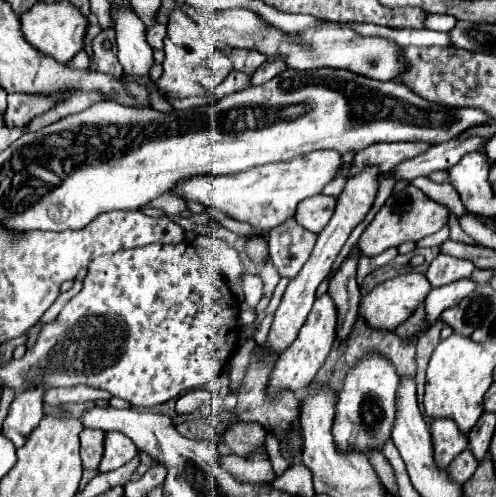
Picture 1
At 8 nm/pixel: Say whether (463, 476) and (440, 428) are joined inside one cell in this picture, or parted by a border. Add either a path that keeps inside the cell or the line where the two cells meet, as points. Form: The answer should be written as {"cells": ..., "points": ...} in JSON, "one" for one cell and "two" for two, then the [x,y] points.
{"cells":"two","points":[[447,469],[449,467],[449,464],[452,464],[452,461],[459,454],[461,454],[463,450],[468,449]]}

